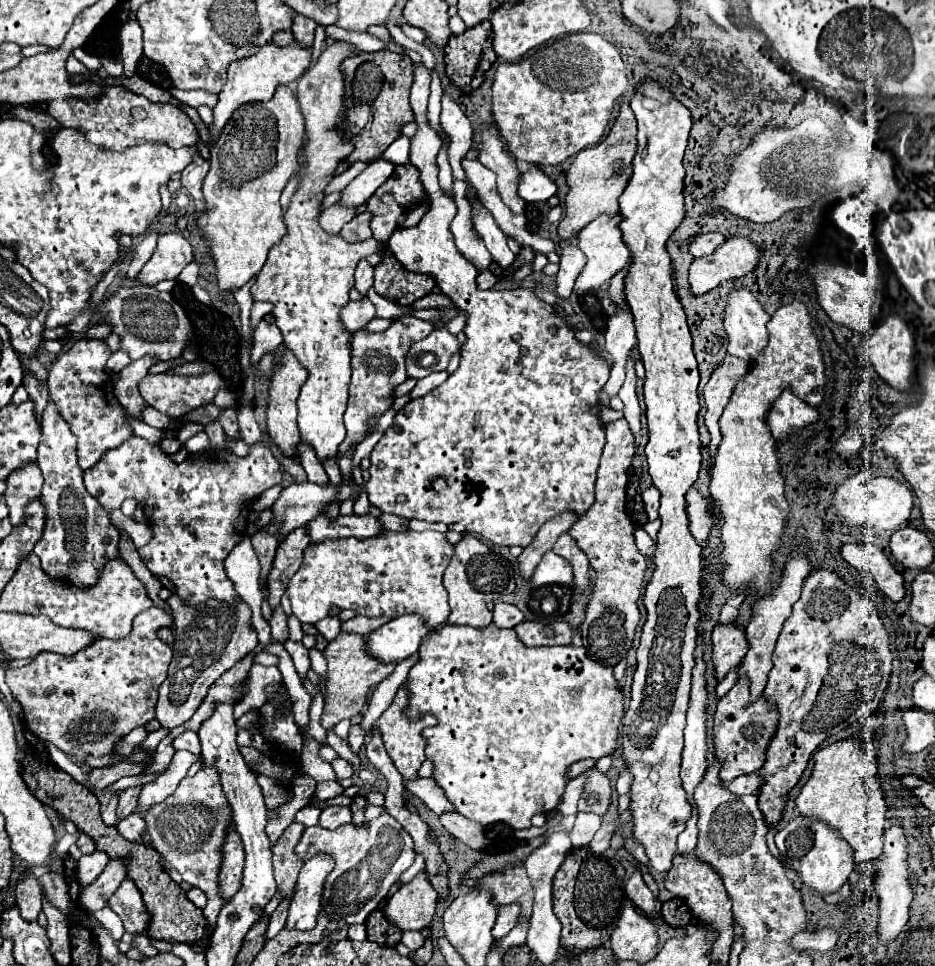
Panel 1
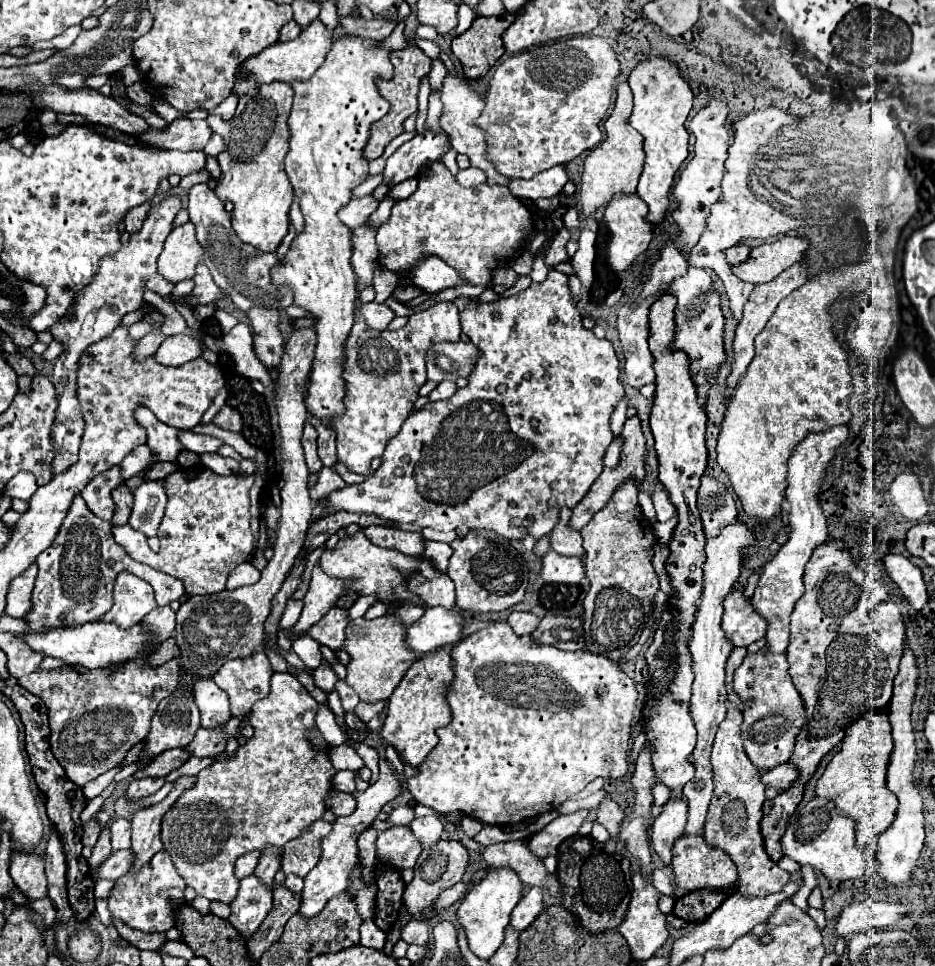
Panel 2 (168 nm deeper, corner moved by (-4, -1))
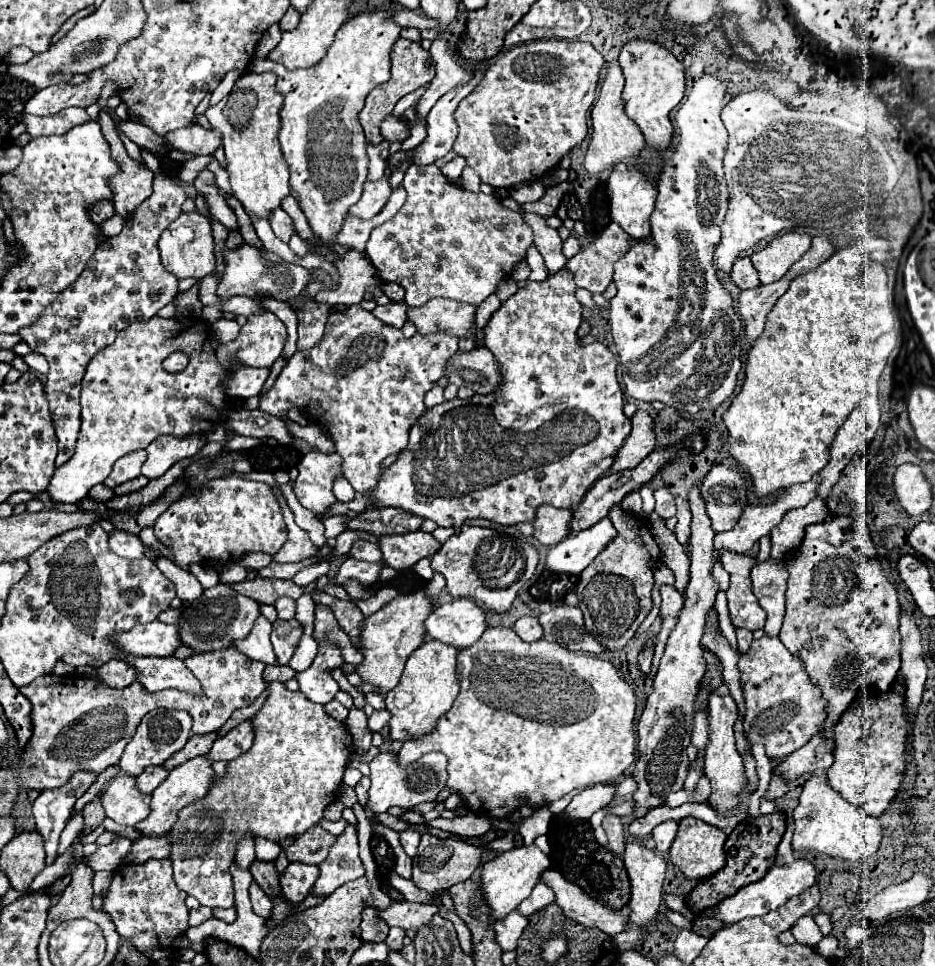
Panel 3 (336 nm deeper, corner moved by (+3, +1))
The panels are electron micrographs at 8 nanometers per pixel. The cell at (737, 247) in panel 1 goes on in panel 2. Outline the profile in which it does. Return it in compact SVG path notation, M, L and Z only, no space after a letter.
M784 236L772 244L752 248L752 256L748 264L740 264L740 268L734 268L734 272L736 276L742 276L742 280L752 282L752 284L770 282L780 272L800 262L808 246L810 242L806 238Z

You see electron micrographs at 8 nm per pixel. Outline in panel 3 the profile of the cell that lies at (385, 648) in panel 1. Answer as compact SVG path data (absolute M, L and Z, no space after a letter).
M465 598L435 606L423 626L427 638L455 648L471 646L487 628L485 612L473 600Z

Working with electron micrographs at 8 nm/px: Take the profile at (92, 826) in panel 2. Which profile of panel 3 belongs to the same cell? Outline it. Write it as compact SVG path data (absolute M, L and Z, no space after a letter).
M95 798L95 802L89 802L83 808L83 818L85 818L83 834L91 834L105 820L105 812L103 812L103 806L101 806L99 798Z

